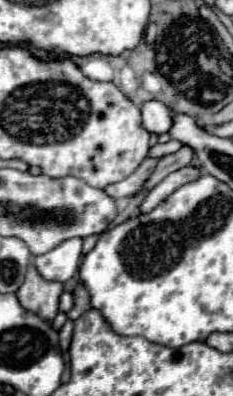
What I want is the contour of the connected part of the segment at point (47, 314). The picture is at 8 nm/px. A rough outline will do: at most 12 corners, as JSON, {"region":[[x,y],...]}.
{"region":[[30,263],[18,289],[22,307],[46,321],[58,313],[60,281],[44,279]]}

